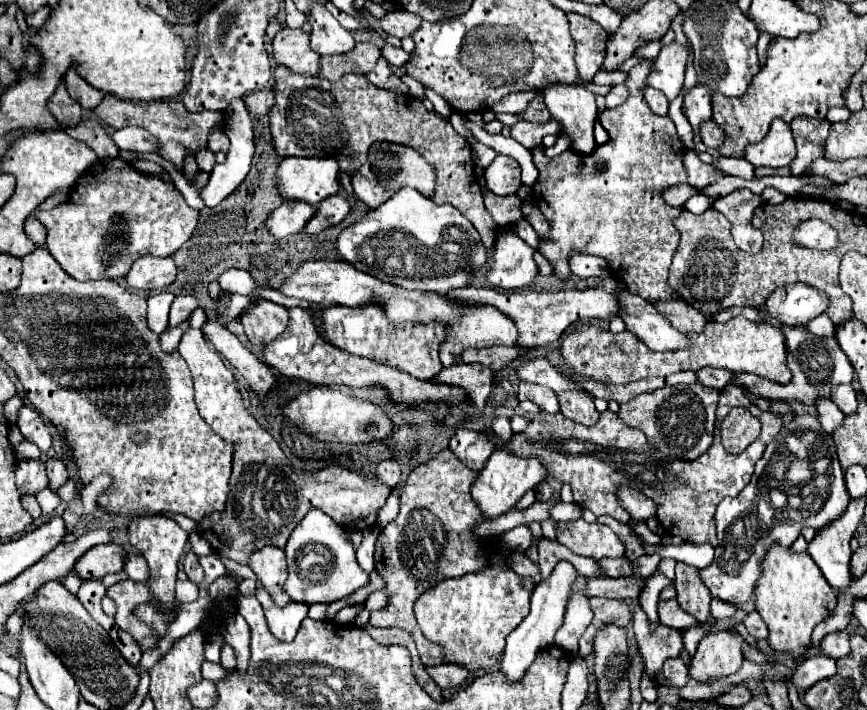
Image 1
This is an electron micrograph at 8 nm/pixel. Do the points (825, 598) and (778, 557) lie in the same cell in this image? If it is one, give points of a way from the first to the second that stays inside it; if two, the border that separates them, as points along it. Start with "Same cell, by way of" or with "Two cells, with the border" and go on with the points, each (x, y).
Same cell, by way of (801, 580)

